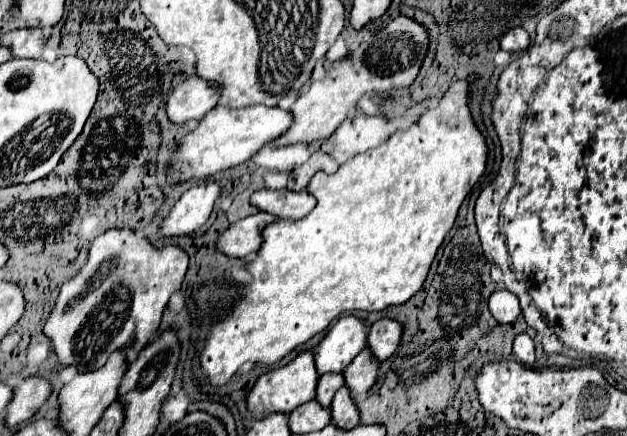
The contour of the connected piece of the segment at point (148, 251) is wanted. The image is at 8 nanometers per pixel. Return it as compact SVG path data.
M109 229L99 235L91 245L87 265L81 269L81 273L77 273L77 277L61 287L55 309L51 311L43 329L51 339L59 361L63 365L77 365L83 371L97 369L119 347L127 347L129 361L133 361L137 353L153 339L153 331L159 327L161 313L171 293L181 287L187 265L189 257L177 243L157 247L147 237L139 237L133 229Z

